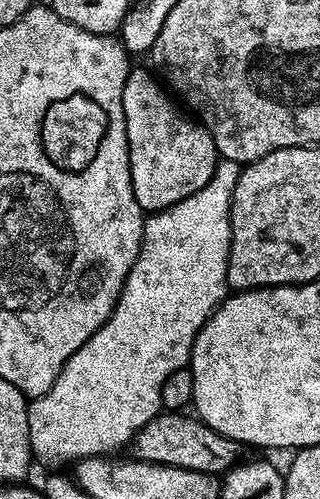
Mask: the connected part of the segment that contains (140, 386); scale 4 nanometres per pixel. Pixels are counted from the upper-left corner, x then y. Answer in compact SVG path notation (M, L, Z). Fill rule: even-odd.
M218 161L215 172L199 192L179 200L179 204L150 213L145 220L141 251L131 268L111 316L63 364L55 384L43 396L29 402L27 432L34 459L57 468L60 462L76 464L82 458L109 456L120 446L128 447L146 424L162 413L163 380L171 372L190 365L193 345L203 324L225 301L229 290L227 264L231 240L231 200L239 180L242 163Z

